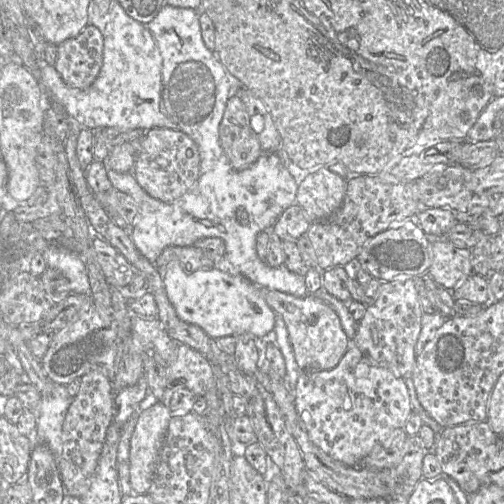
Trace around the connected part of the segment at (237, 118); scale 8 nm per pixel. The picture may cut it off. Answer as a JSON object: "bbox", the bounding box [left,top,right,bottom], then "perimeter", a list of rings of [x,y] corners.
{"bbox":[219,94,263,171],"perimeter":[[[233,94],[219,126],[221,147],[230,165],[237,171],[250,167],[263,154],[258,137],[250,125],[245,105],[237,94]]]}

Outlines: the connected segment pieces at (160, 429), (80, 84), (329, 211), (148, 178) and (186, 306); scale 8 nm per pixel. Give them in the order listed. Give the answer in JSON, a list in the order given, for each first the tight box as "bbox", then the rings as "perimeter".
[{"bbox":[130,401,173,494],"perimeter":[[[164,401],[142,410],[131,437],[130,486],[135,494],[147,494],[159,451],[173,413]]]},{"bbox":[54,24,103,89],"perimeter":[[[89,24],[76,37],[58,45],[54,67],[68,86],[85,89],[95,81],[100,72],[103,46],[102,30]]]},{"bbox":[296,168,346,223],"perimeter":[[[316,168],[299,183],[296,203],[305,211],[311,223],[330,218],[341,207],[346,194],[346,180],[328,168]]]},{"bbox":[132,128,200,202],"perimeter":[[[152,128],[135,143],[136,162],[132,170],[139,186],[152,198],[172,202],[196,183],[200,175],[200,156],[195,142],[183,132],[169,128]]]},{"bbox":[163,263,276,339],"perimeter":[[[170,263],[163,283],[178,317],[198,325],[214,339],[242,333],[260,338],[274,329],[276,313],[266,303],[260,287],[240,274],[229,274],[216,268],[187,271],[179,263]]]}]

